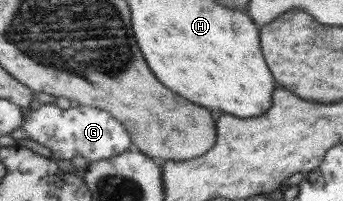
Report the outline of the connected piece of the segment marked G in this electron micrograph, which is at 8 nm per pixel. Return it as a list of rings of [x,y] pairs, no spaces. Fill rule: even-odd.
[[[54,103],[41,104],[38,110],[32,111],[24,120],[21,128],[34,142],[50,148],[54,152],[54,158],[63,164],[69,162],[77,154],[84,156],[90,164],[132,148],[130,136],[126,134],[124,126],[116,122],[110,114],[96,110],[92,106],[80,105],[77,108],[62,110]]]

